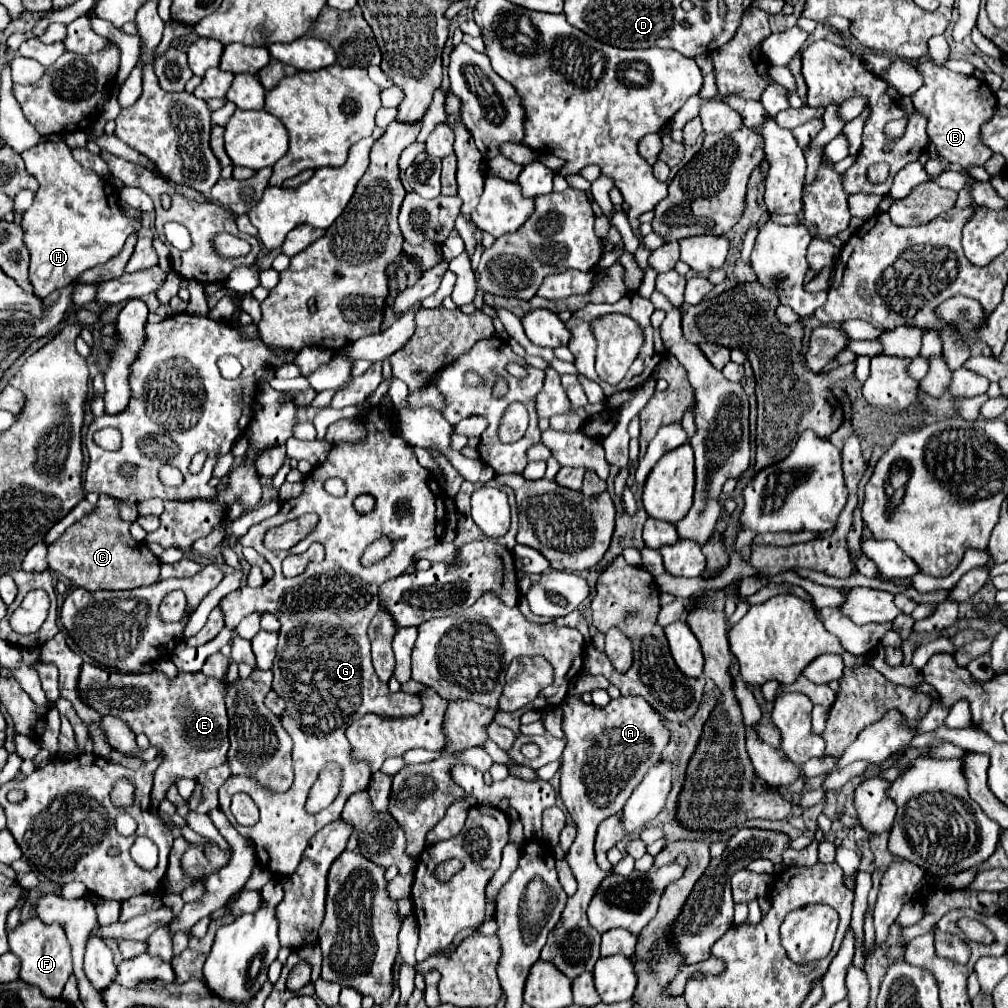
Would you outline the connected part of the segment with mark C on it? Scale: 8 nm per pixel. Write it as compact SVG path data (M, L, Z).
M101 495L97 511L83 517L71 525L59 541L49 545L47 565L55 573L67 577L77 587L87 591L97 589L135 589L143 585L157 583L159 579L159 559L149 551L147 543L139 543L131 537L129 521L119 517L117 501L113 497Z

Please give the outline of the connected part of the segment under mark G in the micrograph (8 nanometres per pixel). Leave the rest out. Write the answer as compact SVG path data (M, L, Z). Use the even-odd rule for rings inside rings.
M373 407L365 413L361 423L367 427L367 441L331 447L327 459L305 477L303 493L295 499L283 501L275 517L253 525L241 539L241 545L249 545L267 557L275 569L275 577L263 587L241 587L221 601L225 625L229 629L235 629L239 621L253 611L273 613L281 621L277 659L273 661L271 671L275 675L273 691L287 701L281 723L293 739L295 781L285 793L275 793L251 777L229 777L219 789L219 809L227 815L229 823L255 845L259 861L275 875L291 875L297 869L309 839L327 823L341 817L343 805L351 793L367 789L367 779L371 777L367 763L353 763L349 757L345 729L349 727L351 717L375 713L384 719L408 718L419 715L423 707L419 695L409 695L403 691L391 693L389 687L377 679L371 663L367 627L379 609L379 585L401 575L417 551L439 543L445 531L445 491L437 479L433 479L433 475L419 465L413 447L395 433L395 421L391 415L383 413L379 407ZM329 477L343 479L347 485L347 495L329 495L323 489L323 483ZM363 493L373 495L377 501L371 515L359 515L353 509L353 499ZM307 513L319 515L317 529L313 529L295 547L289 551L269 551L263 545L263 537L269 529ZM381 535L387 535L393 541L393 551L377 565L365 569L359 563L359 557L365 547ZM313 541L323 543L325 559L321 563L309 563L303 575L287 579L281 573L281 561L287 555L305 553ZM331 761L343 771L339 795L327 809L317 815L309 815L305 811L307 793L323 767ZM239 791L249 793L261 811L261 819L253 827L239 825L231 815L231 797Z

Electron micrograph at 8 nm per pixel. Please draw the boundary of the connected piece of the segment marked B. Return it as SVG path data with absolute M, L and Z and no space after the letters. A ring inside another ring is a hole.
M931 61L919 63L919 71L925 83L913 93L911 101L915 109L927 117L927 133L941 159L945 159L947 163L959 163L961 167L983 165L993 153L991 149L983 147L983 141L979 141L979 133L981 125L991 119L991 113L995 113L997 107L997 97L993 95L989 85L975 77L967 77L961 73L953 73L947 67L933 65Z

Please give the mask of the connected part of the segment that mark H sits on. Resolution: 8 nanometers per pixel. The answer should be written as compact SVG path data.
M57 141L57 143L41 143L33 149L27 149L21 153L27 171L37 177L39 181L39 191L35 193L33 207L25 211L25 221L21 223L25 233L25 245L31 251L31 267L29 267L29 281L33 285L33 293L43 299L51 291L67 287L73 283L83 271L107 263L111 257L119 255L123 249L125 241L129 235L139 233L141 229L141 219L129 219L127 215L121 213L117 199L115 199L115 189L109 185L109 181L103 181L97 173L81 167L73 155L67 143Z

